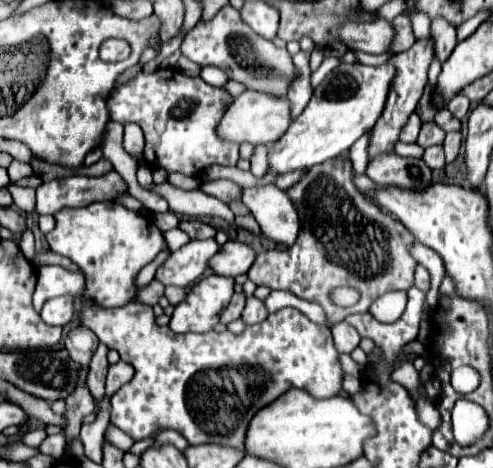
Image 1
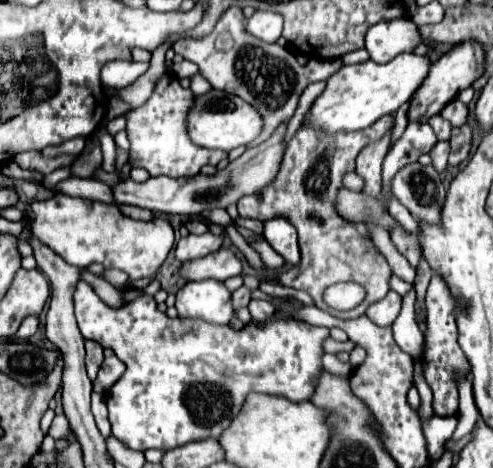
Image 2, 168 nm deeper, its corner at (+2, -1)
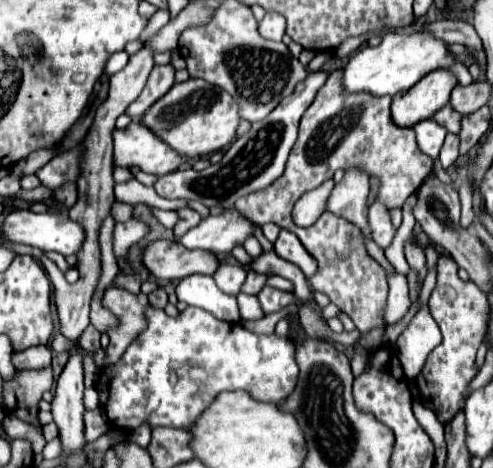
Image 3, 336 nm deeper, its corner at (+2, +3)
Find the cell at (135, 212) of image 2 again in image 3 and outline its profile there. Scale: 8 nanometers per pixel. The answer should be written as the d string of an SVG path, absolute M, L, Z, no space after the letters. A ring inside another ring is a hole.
M114 202L112 204L112 216L114 216L114 220L116 222L122 222L122 220L130 220L132 218L132 214L134 214L134 206L132 204L126 204L126 202Z

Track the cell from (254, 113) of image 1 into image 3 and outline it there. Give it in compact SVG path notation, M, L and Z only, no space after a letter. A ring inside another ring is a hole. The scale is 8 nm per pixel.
M190 78L182 84L174 84L162 100L154 102L150 110L142 116L142 122L166 144L172 144L176 152L184 152L184 156L204 156L218 152L232 144L236 138L236 130L240 124L238 102L222 88L206 84L206 80Z

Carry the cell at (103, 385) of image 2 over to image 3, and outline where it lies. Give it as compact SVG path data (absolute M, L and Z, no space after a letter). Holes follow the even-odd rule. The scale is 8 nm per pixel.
M108 288L104 292L102 302L104 302L104 308L108 308L120 320L118 330L108 332L110 346L106 348L104 368L110 368L112 364L116 364L122 358L130 340L134 340L134 336L138 332L142 332L142 328L146 328L146 320L142 318L142 312L148 302L148 296L142 292L130 294L120 288Z

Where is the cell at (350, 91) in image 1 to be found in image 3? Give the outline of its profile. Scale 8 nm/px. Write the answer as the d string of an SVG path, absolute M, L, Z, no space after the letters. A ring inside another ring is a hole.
M414 34L414 36L384 36L384 40L376 48L362 48L356 52L348 64L344 66L344 76L342 76L342 86L344 94L372 94L372 96L396 96L400 92L410 90L418 80L426 74L438 68L450 68L462 86L472 84L472 76L468 68L456 60L448 52L448 44L434 40L434 36Z

